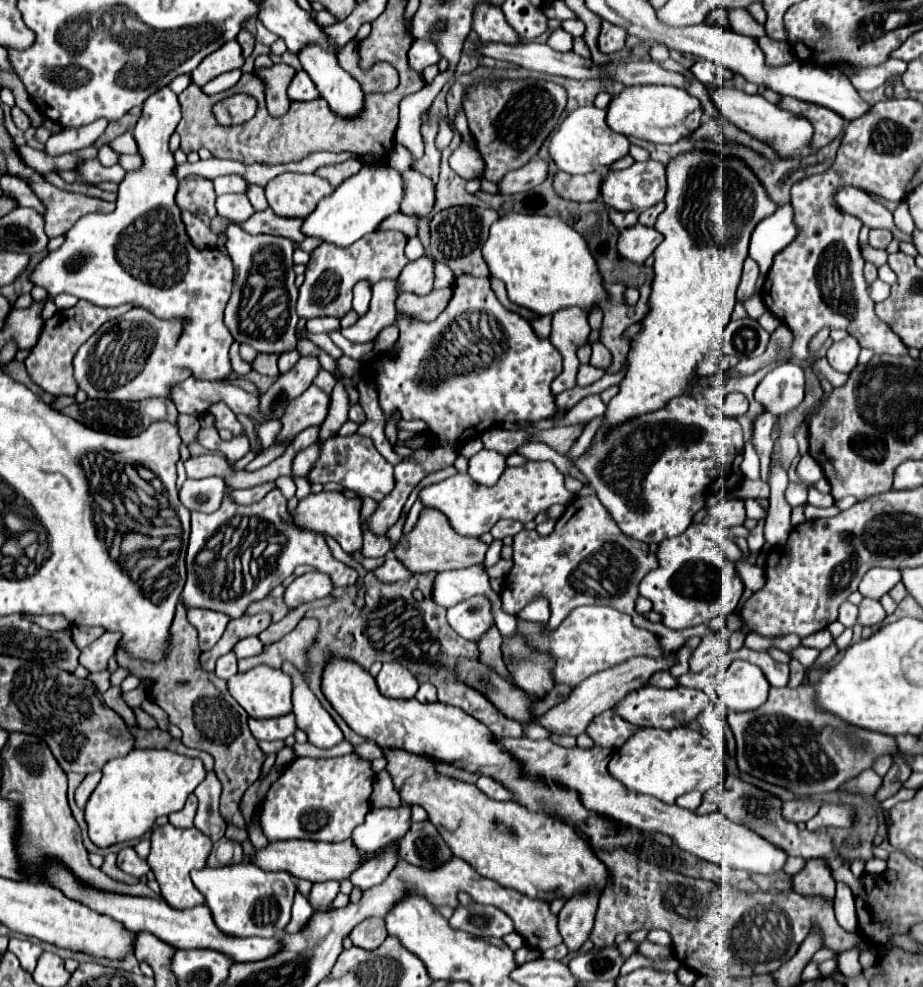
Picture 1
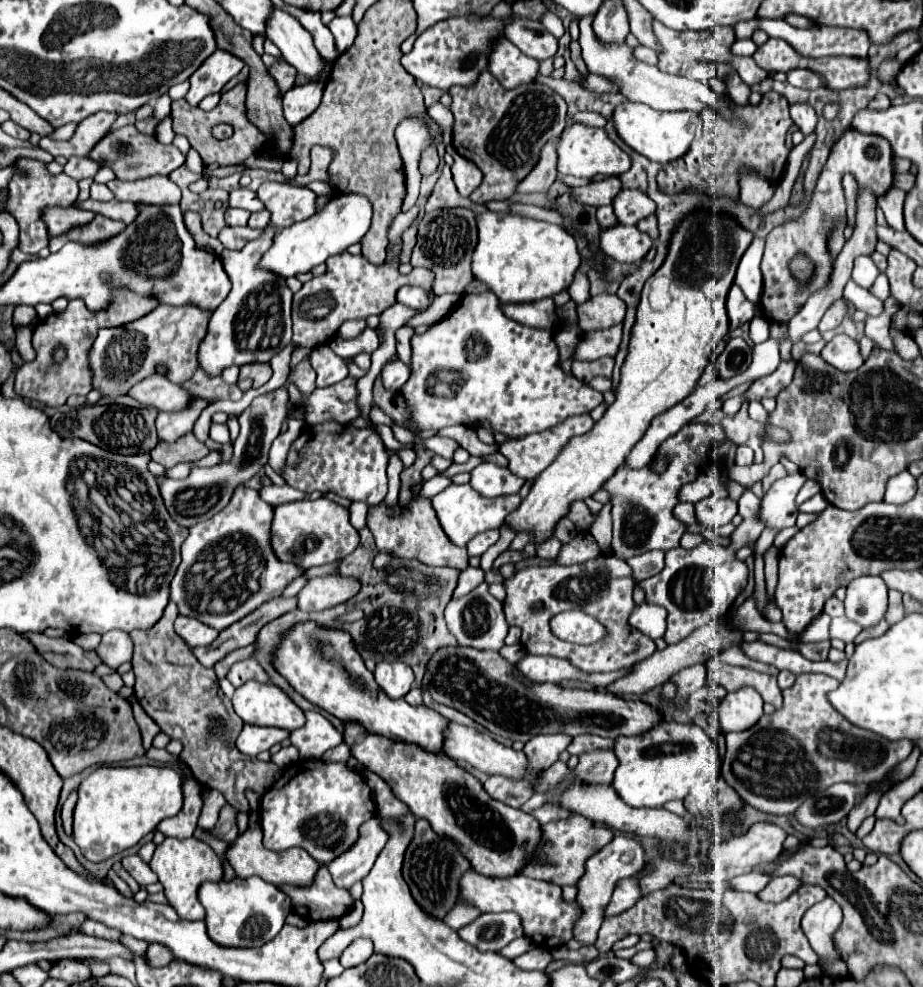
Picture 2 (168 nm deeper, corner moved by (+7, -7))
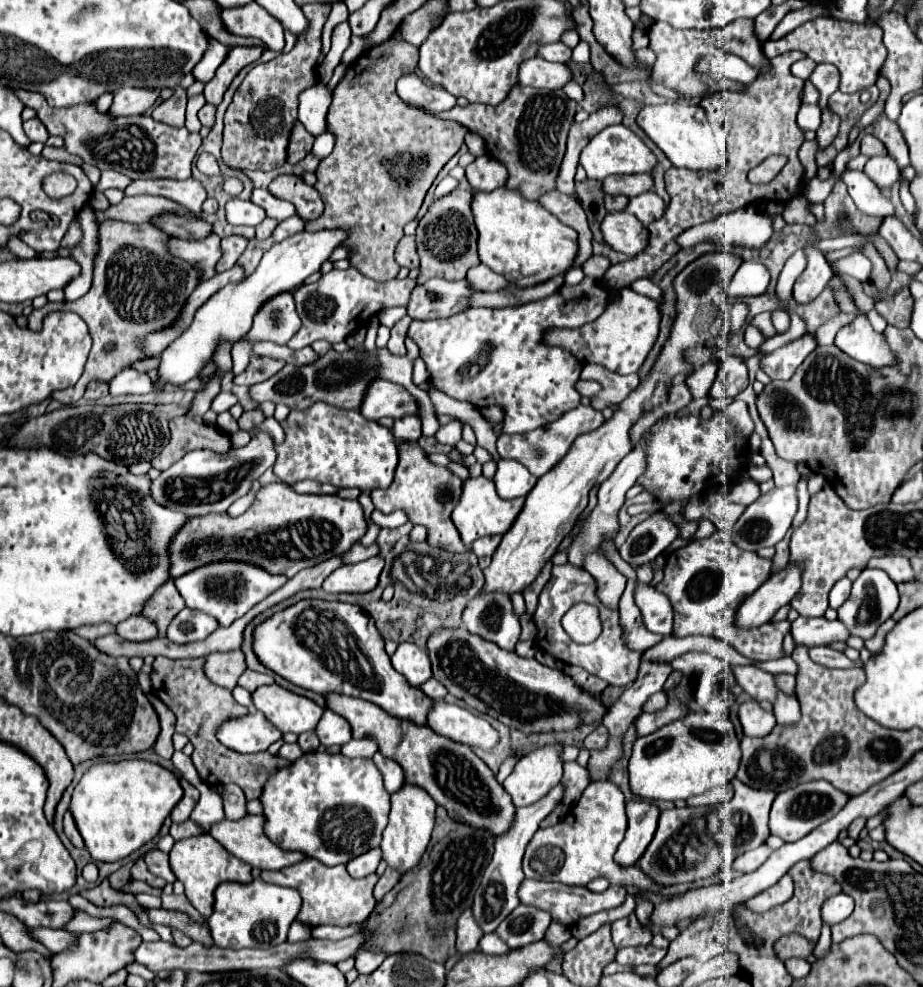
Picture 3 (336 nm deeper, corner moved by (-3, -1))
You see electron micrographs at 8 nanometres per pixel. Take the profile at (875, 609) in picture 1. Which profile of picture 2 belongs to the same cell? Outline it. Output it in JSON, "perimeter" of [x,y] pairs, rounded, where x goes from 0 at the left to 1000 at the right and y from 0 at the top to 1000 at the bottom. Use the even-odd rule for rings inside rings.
{"perimeter":[[[908,625],[901,627],[899,631],[899,647],[910,647],[914,651],[923,651],[925,645],[934,639],[934,635],[930,635],[927,631],[919,629],[917,625]]]}

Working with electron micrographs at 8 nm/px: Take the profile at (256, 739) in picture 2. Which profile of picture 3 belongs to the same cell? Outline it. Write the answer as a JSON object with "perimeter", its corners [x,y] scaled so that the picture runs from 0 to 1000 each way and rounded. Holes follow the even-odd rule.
{"perimeter":[[[273,718],[267,726],[245,730],[236,739],[238,753],[258,763],[280,763],[288,761],[297,751],[306,749],[306,741],[295,735],[282,720]]]}

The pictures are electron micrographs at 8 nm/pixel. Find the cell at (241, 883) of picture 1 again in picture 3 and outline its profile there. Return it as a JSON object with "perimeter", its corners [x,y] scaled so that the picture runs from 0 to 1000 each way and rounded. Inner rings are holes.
{"perimeter":[[[284,891],[271,895],[238,895],[232,903],[232,925],[225,931],[230,951],[236,959],[280,959],[293,961],[310,953],[314,935],[325,923],[325,907],[321,901],[290,897]]]}

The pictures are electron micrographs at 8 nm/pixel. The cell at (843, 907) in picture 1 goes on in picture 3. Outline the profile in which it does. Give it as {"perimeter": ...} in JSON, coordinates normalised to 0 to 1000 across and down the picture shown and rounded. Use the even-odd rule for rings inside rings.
{"perimeter":[[[908,905],[908,907],[893,913],[893,917],[891,917],[891,933],[901,939],[906,935],[912,935],[917,929],[921,929],[923,921],[925,921],[923,909],[917,907],[917,905]]]}

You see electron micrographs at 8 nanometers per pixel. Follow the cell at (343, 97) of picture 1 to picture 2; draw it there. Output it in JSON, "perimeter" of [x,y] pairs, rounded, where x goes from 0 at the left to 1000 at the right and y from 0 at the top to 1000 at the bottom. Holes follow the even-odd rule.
{"perimeter":[[[297,5],[297,15],[288,25],[288,37],[306,52],[306,58],[338,82],[355,80],[355,62],[351,62],[338,42],[338,35],[321,17]]]}

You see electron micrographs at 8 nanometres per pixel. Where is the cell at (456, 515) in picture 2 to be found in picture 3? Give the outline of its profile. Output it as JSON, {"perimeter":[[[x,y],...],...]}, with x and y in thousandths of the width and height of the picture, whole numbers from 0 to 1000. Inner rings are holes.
{"perimeter":[[[516,483],[516,485],[503,487],[496,512],[490,518],[490,528],[492,528],[501,548],[509,554],[516,546],[524,544],[524,542],[548,540],[553,536],[553,532],[557,530],[557,526],[561,524],[561,520],[566,518],[566,514],[568,514],[568,504],[563,504],[563,506],[544,506],[535,495],[533,485]]]}

